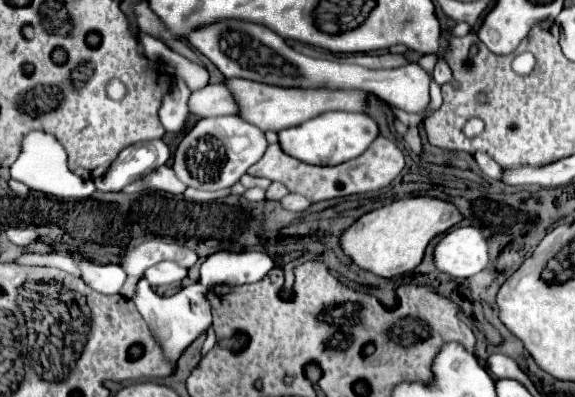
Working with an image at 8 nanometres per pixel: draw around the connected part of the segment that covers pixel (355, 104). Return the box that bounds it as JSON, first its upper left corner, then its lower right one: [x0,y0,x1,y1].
[224,79,366,131]

